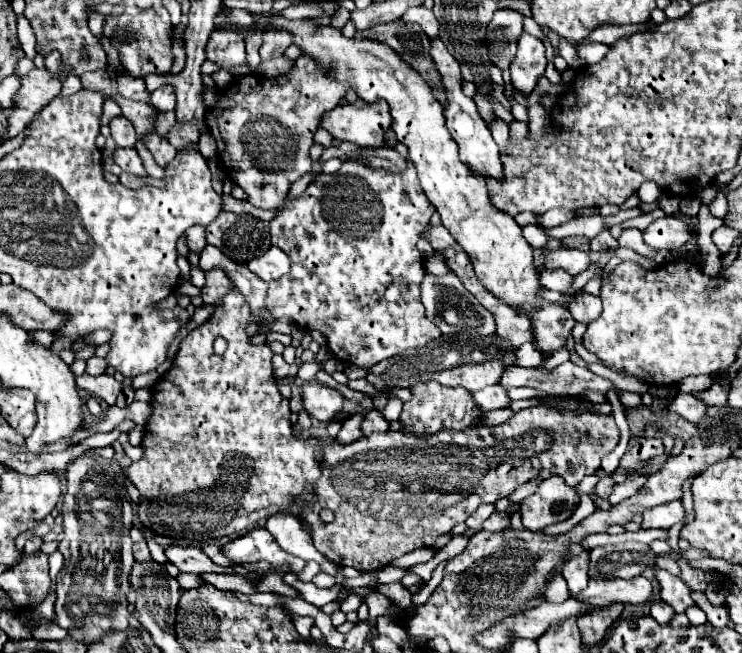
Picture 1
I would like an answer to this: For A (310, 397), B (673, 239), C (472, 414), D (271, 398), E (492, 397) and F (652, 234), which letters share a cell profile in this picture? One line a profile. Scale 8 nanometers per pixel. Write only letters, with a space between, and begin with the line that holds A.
A
B F
C
D
E

